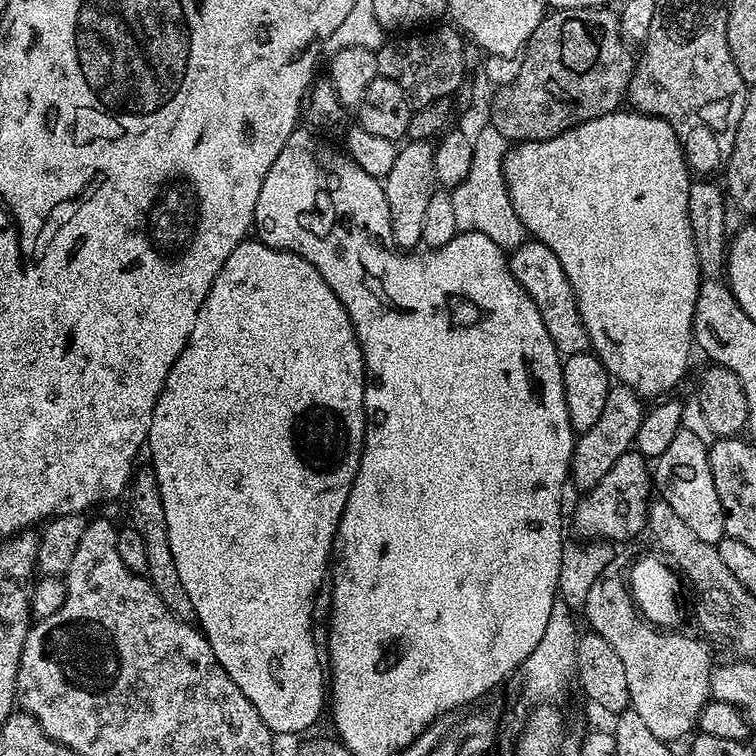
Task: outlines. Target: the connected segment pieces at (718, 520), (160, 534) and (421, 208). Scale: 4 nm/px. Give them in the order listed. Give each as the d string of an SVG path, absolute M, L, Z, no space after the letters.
M681 428L678 434L674 434L674 442L666 446L661 456L655 457L654 488L672 507L674 514L678 514L678 518L682 518L682 522L686 522L686 526L690 526L690 530L702 538L702 542L717 545L724 539L726 518L718 498L718 489L714 487L714 474L710 474L708 445L698 438L698 434L690 434L690 430Z
M137 467L126 492L128 500L128 516L130 527L138 530L142 543L146 545L146 562L148 563L146 575L154 586L158 598L166 602L166 606L178 618L189 622L195 621L196 611L194 602L190 602L190 594L182 586L182 578L178 578L178 566L174 566L174 554L170 554L170 534L166 530L166 510L162 506L162 494L156 484L156 473L151 467Z
M427 139L408 140L397 151L390 174L382 181L384 204L390 206L392 223L391 243L400 250L412 250L422 241L422 221L426 219L426 209L430 198L438 191L434 174L434 147Z

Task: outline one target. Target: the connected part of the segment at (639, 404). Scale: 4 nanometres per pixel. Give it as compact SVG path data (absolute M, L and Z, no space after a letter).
M623 386L609 387L606 394L606 403L598 422L590 426L590 430L579 433L576 436L576 445L572 451L572 463L570 465L571 487L579 490L591 489L600 481L600 476L606 475L610 466L622 458L633 447L638 426L642 426L646 404L641 397L637 396L633 388Z

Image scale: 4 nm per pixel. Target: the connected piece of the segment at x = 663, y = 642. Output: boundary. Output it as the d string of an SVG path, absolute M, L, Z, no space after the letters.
M623 550L617 551L590 589L595 602L604 604L604 612L590 613L587 627L614 646L622 667L626 669L626 686L630 686L629 705L638 718L646 722L654 738L665 742L680 740L697 727L700 711L710 699L713 653L710 648L692 644L692 640L648 632L648 628L636 620L636 616L640 616L640 600L636 600L636 592L628 592L628 576L632 576L632 556L627 556Z

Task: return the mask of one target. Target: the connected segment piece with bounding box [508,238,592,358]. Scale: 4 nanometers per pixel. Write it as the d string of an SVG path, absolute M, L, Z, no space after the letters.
M535 238L525 239L524 243L511 249L508 269L514 274L518 286L522 286L526 294L530 294L534 306L538 306L538 314L542 314L546 334L550 334L550 342L554 342L561 357L567 358L591 349L590 334L586 334L582 314L578 314L578 302L574 298L570 278L566 278L562 262L554 258L554 250L550 250L550 246Z

